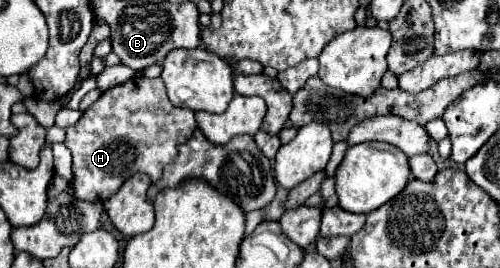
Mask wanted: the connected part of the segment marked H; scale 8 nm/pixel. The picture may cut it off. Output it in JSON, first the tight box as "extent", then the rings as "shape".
{"extent":[65,75,197,201],"shape":[[[135,75],[115,85],[81,115],[77,125],[67,127],[65,145],[73,153],[73,195],[79,201],[105,201],[133,173],[147,173],[159,181],[163,167],[175,159],[177,147],[197,129],[195,113],[171,105],[161,79]]]}

